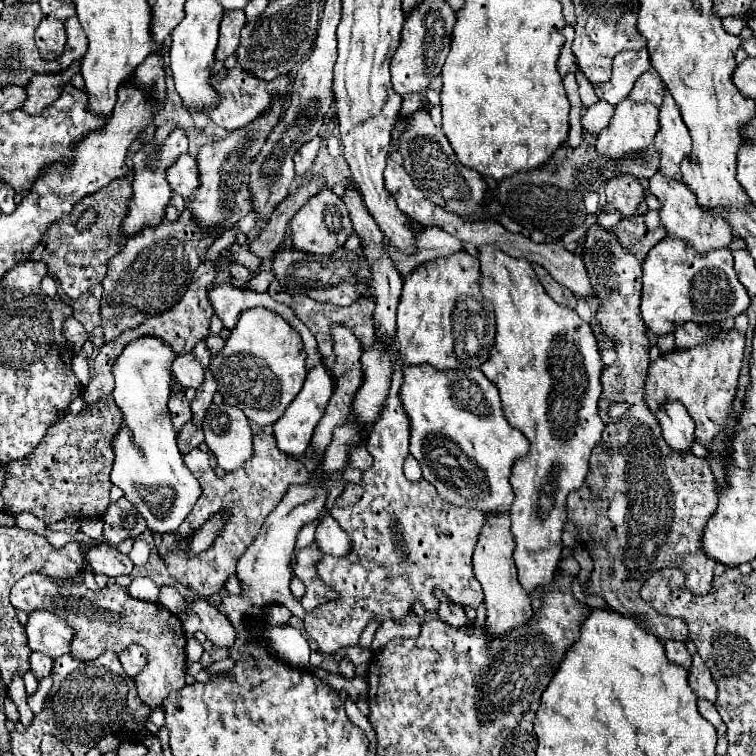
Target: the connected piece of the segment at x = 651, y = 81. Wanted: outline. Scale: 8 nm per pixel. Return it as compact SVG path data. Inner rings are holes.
M649 69L647 73L643 73L643 75L635 81L635 85L633 85L631 93L629 93L629 99L635 101L635 103L647 103L647 101L649 101L649 103L661 107L663 89L665 89L665 85L663 85L663 81L657 77L657 71L655 71L655 69Z

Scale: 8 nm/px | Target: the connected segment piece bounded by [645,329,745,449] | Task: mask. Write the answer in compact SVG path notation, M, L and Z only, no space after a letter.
M723 329L713 343L661 355L649 367L645 383L647 407L653 413L659 413L667 403L681 401L697 425L695 429L697 441L709 449L719 431L727 427L729 413L733 409L733 401L737 395L739 373L743 367L743 351L745 351L745 337L737 329L731 331Z

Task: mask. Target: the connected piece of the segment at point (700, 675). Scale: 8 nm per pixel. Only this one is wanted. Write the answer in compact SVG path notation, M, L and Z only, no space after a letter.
M699 653L693 655L693 667L689 671L689 685L697 693L699 699L707 699L707 701L715 703L717 687L715 687L715 681L713 681L713 677L711 677L711 673Z

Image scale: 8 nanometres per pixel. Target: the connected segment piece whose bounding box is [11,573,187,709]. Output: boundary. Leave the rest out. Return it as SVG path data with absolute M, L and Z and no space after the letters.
M29 573L21 581L17 581L11 589L11 605L17 611L25 613L41 609L55 615L65 615L67 625L75 631L71 641L71 655L81 661L93 661L106 649L119 655L133 643L143 645L147 649L147 665L139 673L135 683L141 701L151 709L159 707L159 703L171 691L179 691L185 687L187 637L181 629L181 621L187 621L185 613L179 613L177 617L159 603L135 599L129 595L127 587L121 587L117 583L111 583L99 591L91 591L83 583L75 583L73 579L55 581L45 573Z

